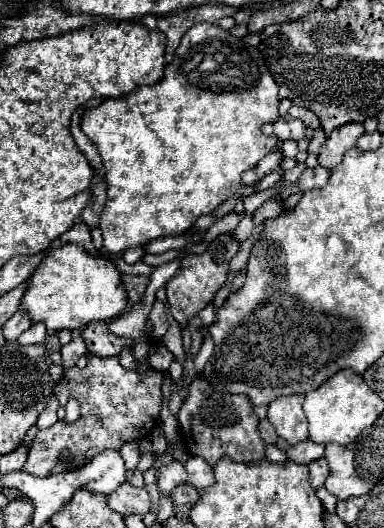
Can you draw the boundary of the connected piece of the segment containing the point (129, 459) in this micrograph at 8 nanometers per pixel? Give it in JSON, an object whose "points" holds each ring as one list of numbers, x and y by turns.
{"points":[[130,440,126,442,120,449,120,454,125,461,125,467,128,470,137,468,140,460,140,453,138,448,138,440]]}

